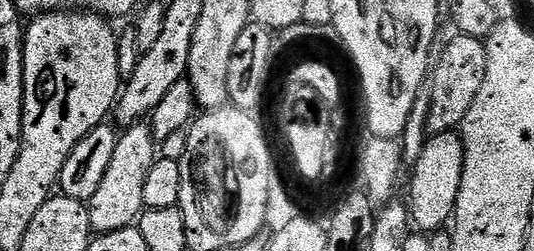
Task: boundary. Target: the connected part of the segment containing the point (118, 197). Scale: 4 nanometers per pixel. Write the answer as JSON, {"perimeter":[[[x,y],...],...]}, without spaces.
{"perimeter":[[[149,124],[131,125],[119,136],[116,151],[112,151],[112,163],[108,163],[108,171],[104,171],[104,179],[100,179],[100,188],[88,203],[90,228],[95,234],[131,228],[142,216],[146,209],[144,179],[148,179],[148,171],[152,171],[155,160],[156,142]]]}

